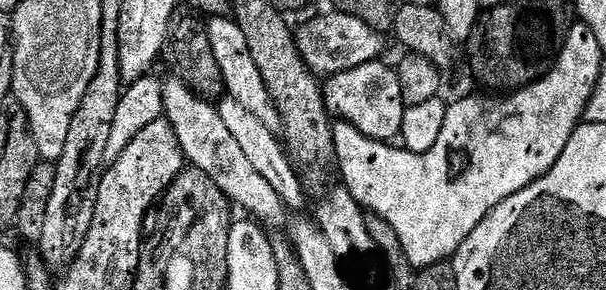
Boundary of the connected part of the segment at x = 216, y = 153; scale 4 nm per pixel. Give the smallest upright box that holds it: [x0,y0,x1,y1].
[163,78,289,229]

